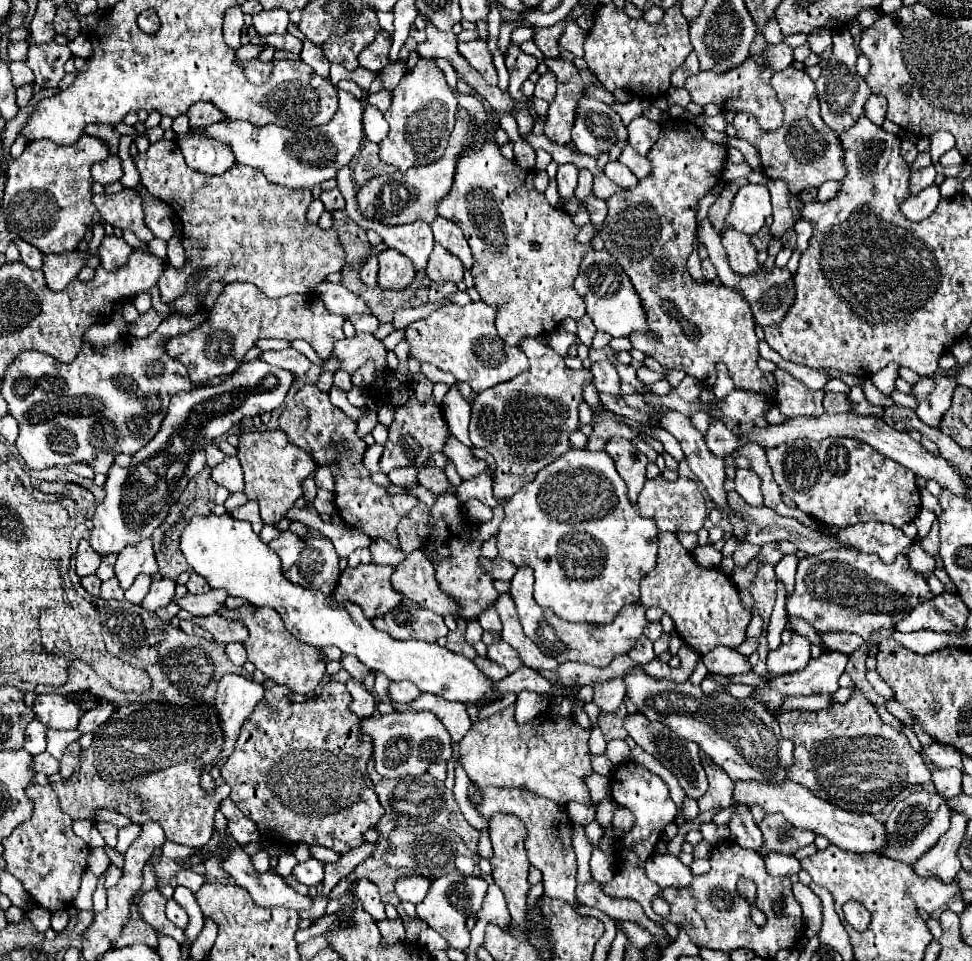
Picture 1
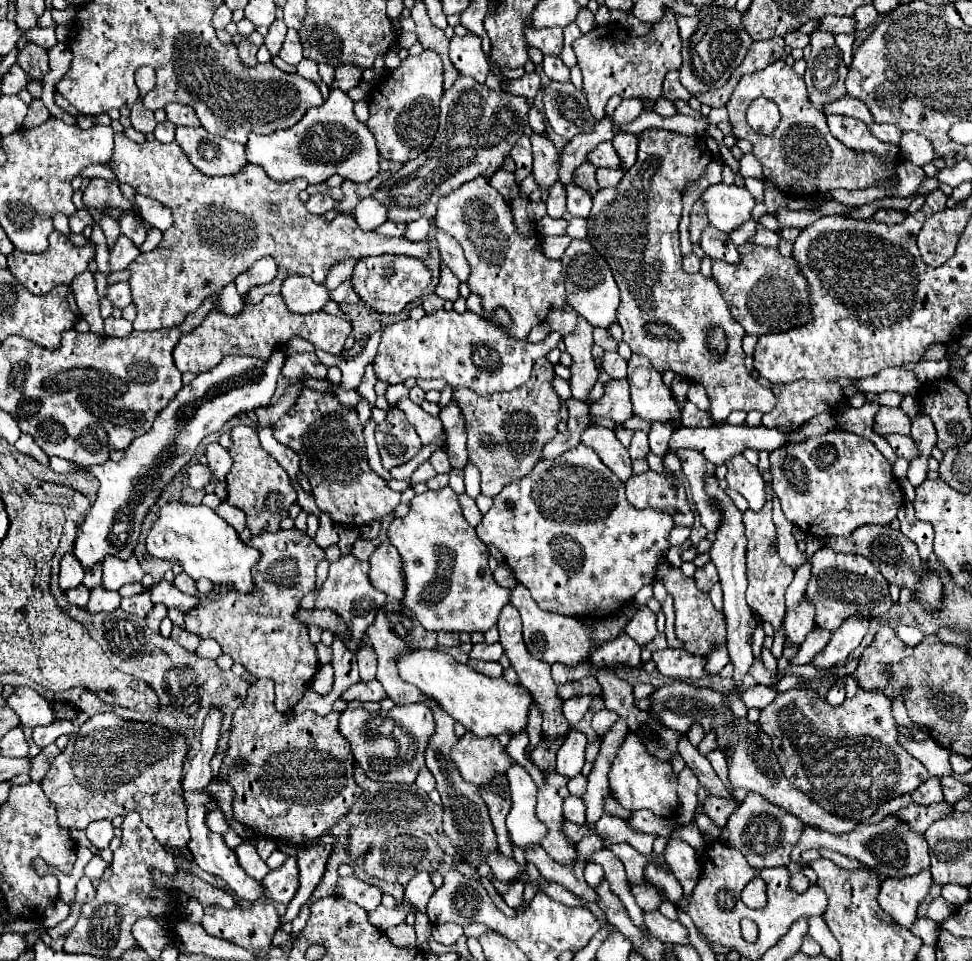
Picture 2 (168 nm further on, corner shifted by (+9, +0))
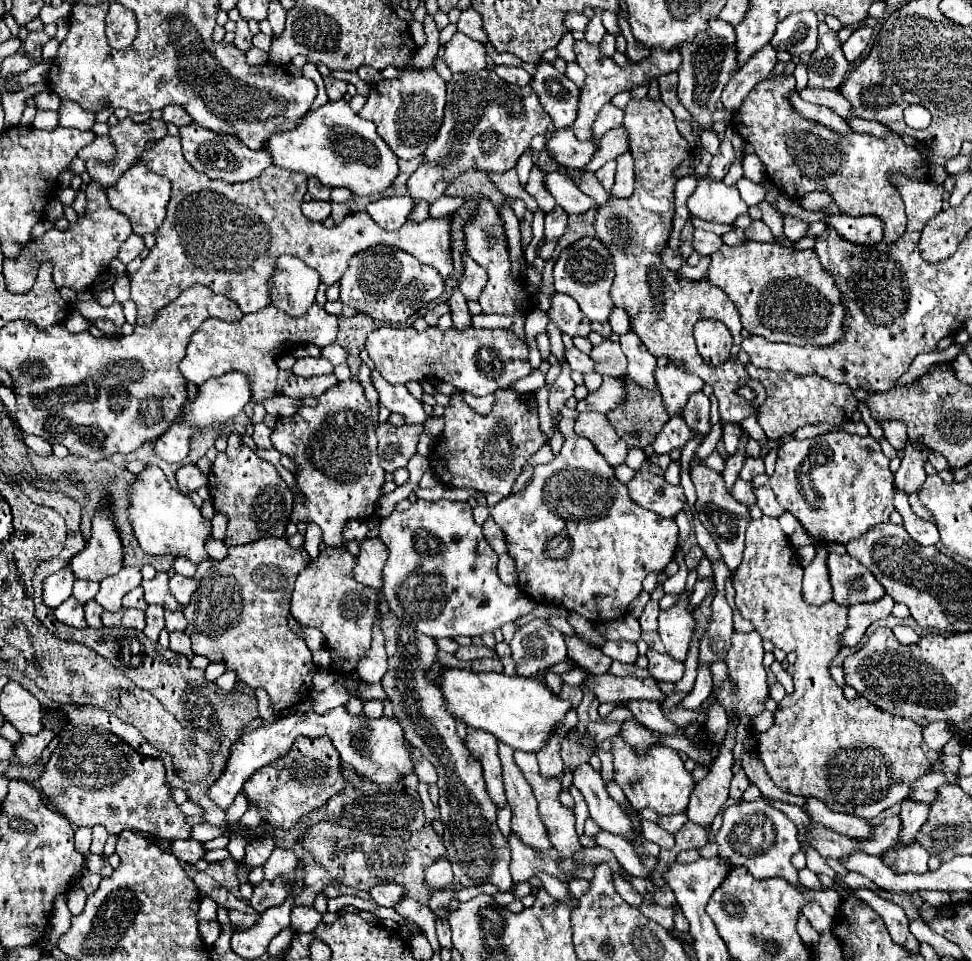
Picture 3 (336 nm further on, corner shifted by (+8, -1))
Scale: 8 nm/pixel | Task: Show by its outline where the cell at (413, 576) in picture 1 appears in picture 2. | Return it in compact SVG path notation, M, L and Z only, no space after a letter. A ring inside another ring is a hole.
M384 540L370 556L368 578L370 584L384 594L400 600L402 598L402 562L398 558L398 550Z

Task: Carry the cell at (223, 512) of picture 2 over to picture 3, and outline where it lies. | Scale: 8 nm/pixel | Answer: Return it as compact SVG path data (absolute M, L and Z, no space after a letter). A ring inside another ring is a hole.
M215 513L215 517L211 519L211 525L213 525L213 539L223 539L227 531L227 515Z

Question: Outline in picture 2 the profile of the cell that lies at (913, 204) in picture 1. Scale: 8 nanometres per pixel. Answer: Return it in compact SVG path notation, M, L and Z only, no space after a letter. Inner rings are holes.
M880 208L872 216L874 222L882 222L882 224L898 224L904 218L906 218L906 214L900 212L900 210L894 210L894 208Z

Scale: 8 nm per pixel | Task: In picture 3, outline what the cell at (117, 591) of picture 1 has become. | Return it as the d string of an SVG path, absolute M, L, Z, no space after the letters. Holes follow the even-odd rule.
M95 599L87 601L85 603L85 619L87 619L87 625L89 627L101 627L101 613L103 613L103 607L99 607L99 603L95 603Z

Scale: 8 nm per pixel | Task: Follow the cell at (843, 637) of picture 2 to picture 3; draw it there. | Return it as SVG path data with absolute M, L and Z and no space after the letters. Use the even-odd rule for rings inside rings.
M885 595L883 599L879 599L875 603L851 605L849 615L847 615L847 629L839 635L841 647L855 647L861 641L865 629L871 623L885 619L893 611L893 605L895 605L895 601L891 599L891 595Z

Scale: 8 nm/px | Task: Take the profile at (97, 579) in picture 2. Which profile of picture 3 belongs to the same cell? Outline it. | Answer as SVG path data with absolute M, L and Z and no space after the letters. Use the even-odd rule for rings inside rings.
M77 581L73 585L73 597L79 603L87 603L97 595L97 591L99 591L99 583L93 583L93 581Z

